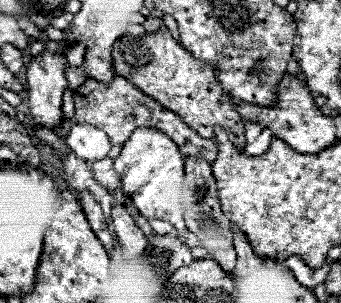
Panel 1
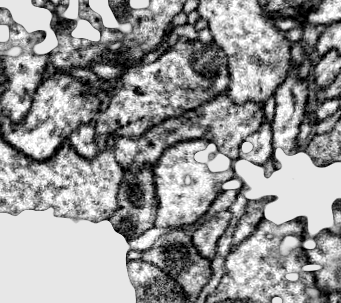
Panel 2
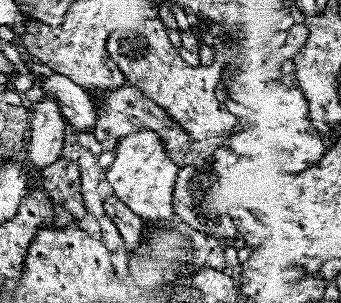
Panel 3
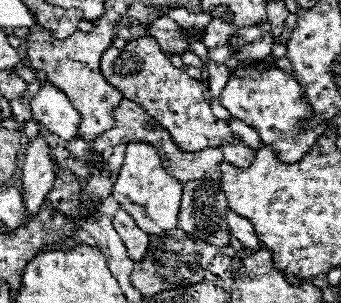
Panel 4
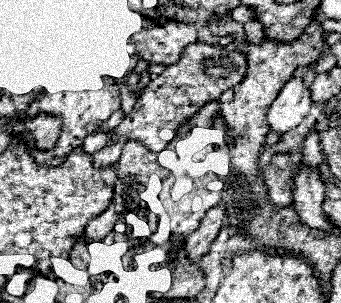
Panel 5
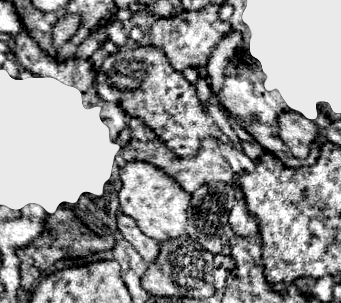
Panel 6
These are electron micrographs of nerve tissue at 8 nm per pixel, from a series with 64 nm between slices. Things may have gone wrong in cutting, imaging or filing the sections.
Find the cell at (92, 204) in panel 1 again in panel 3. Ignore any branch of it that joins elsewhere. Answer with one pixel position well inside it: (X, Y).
(60, 182)

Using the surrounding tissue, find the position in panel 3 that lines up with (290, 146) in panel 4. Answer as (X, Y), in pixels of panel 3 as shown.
(290, 159)

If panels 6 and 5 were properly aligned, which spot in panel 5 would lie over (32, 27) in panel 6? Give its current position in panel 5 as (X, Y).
(309, 18)

